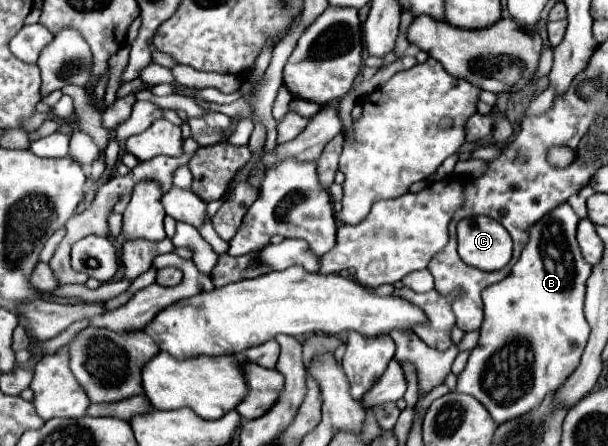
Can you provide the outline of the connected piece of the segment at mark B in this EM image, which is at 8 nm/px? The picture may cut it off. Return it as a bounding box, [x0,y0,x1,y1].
[456,202,592,424]

